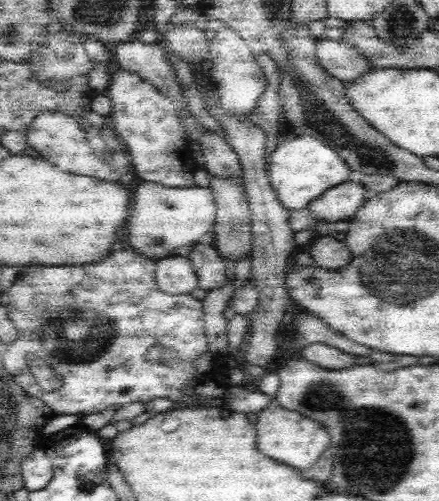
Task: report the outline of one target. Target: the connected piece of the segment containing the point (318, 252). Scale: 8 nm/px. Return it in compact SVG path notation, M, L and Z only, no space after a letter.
M334 234L316 236L307 247L315 265L327 270L343 269L352 260L346 242L338 241Z

